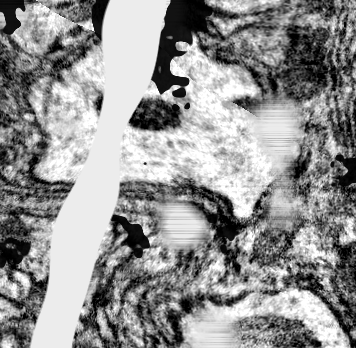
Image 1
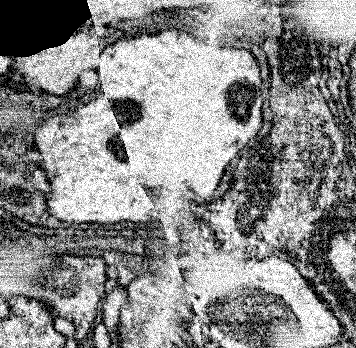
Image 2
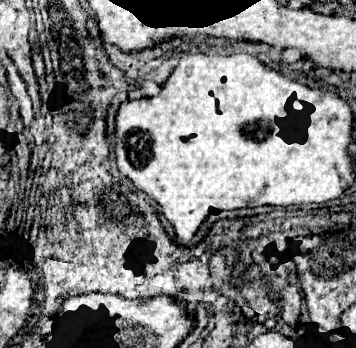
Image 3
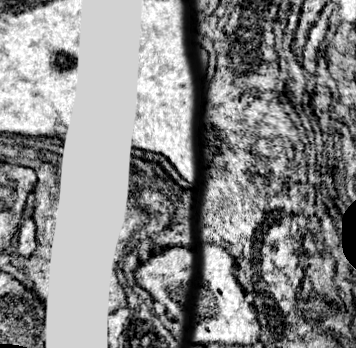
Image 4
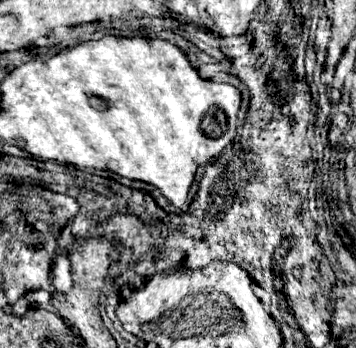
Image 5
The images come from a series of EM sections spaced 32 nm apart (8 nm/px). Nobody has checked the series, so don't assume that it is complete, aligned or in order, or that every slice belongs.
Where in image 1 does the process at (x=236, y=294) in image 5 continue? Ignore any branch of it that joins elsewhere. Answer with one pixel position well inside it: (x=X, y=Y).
(x=275, y=341)

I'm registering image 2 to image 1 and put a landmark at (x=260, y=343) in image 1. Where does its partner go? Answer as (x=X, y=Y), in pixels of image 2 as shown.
(x=253, y=312)

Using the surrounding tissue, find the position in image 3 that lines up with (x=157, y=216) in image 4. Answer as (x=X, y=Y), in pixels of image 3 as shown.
(x=228, y=274)

